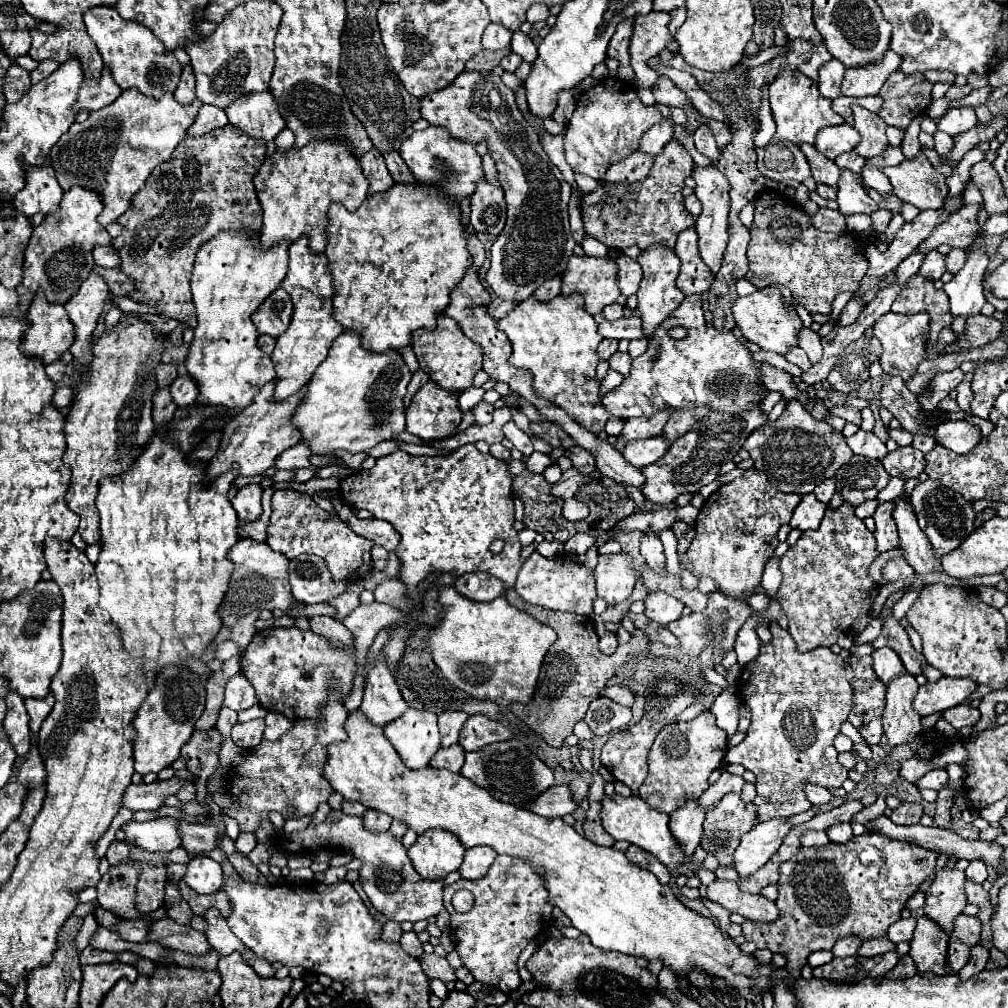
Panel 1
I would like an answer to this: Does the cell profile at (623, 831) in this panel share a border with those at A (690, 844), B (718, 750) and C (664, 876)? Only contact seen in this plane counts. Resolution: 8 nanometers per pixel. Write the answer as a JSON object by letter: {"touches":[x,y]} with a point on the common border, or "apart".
{"A":{"touches":[675,838]},"B":{"touches":[652,806]},"C":{"touches":[653,856]}}

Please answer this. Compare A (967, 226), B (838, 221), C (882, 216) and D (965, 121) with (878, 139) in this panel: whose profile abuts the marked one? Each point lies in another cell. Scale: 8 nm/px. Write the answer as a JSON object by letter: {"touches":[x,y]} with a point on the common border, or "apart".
{"A":"apart","B":"apart","C":"apart","D":"apart"}

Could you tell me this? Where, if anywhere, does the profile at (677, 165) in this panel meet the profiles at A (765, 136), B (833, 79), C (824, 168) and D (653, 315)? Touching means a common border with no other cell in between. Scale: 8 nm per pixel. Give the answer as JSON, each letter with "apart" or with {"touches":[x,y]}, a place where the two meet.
{"A":"apart","B":"apart","C":"apart","D":{"touches":[657,242]}}

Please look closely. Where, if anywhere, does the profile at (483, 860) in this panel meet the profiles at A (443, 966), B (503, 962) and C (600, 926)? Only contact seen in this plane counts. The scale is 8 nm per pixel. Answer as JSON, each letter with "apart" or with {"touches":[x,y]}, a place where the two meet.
{"A":"apart","B":{"touches":[484,874]},"C":{"touches":[484,844]}}

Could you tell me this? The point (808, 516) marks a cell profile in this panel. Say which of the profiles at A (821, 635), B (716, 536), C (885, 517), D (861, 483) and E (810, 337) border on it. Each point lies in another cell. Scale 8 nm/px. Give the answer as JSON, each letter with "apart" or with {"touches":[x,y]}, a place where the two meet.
{"A":{"touches":[820,522]},"B":{"touches":[793,509]},"C":"apart","D":"apart","E":"apart"}

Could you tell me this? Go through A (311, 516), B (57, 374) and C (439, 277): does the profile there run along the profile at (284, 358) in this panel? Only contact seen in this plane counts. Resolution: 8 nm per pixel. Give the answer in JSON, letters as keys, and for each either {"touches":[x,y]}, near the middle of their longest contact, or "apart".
{"A":"apart","B":"apart","C":{"touches":[334,292]}}

